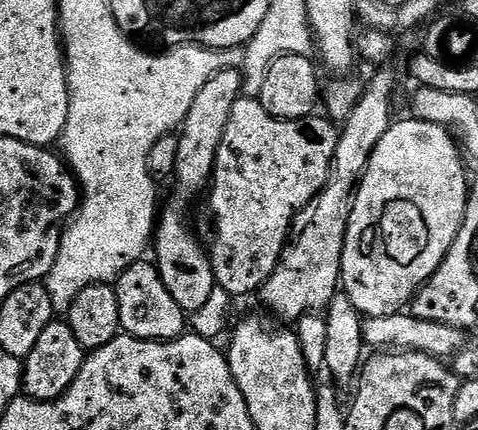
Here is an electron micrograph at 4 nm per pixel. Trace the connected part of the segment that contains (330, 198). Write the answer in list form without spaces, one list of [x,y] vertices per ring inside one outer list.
[[[390,68],[379,69],[382,71],[370,83],[365,83],[356,108],[352,108],[352,112],[341,123],[336,152],[330,165],[330,177],[309,207],[310,219],[303,224],[298,239],[296,234],[287,245],[282,261],[262,285],[260,297],[263,304],[271,310],[269,313],[275,319],[283,323],[294,324],[306,314],[325,311],[335,294],[339,293],[342,249],[354,207],[356,187],[362,181],[372,152],[376,152],[376,144],[384,140],[384,132],[388,132],[392,125],[390,105],[394,102],[394,74],[386,69]]]

